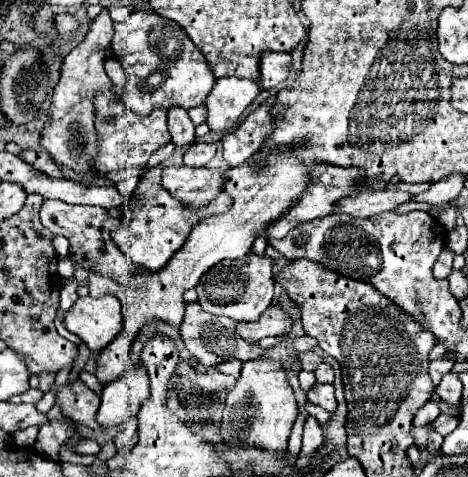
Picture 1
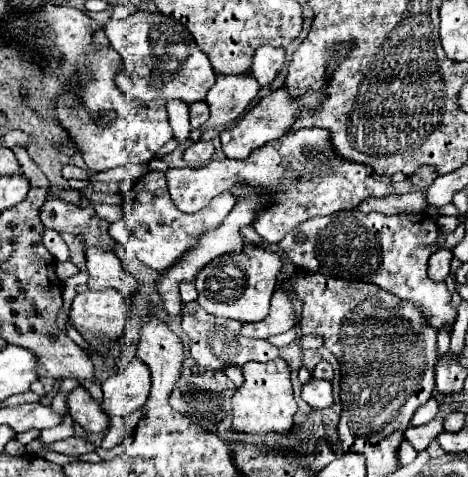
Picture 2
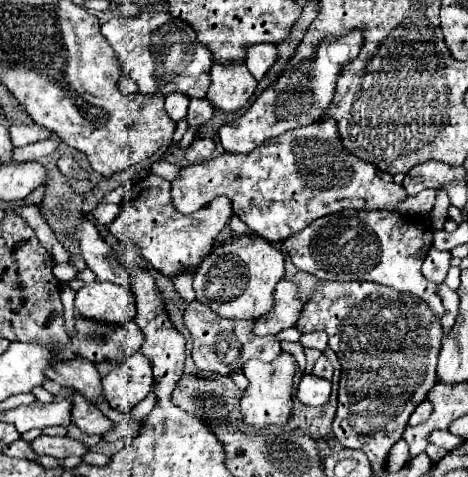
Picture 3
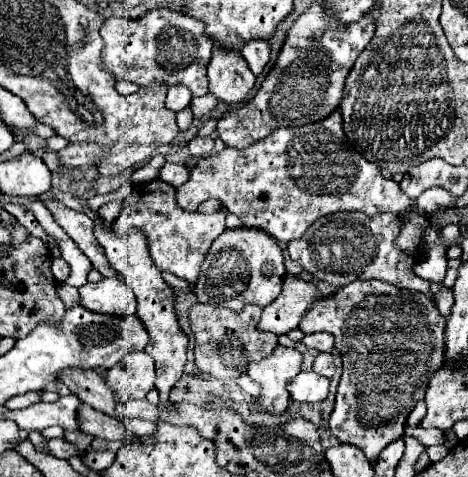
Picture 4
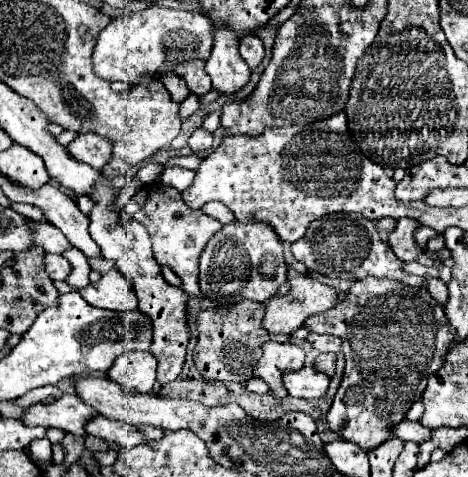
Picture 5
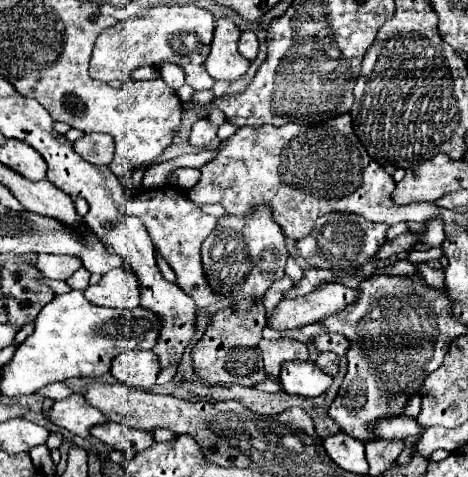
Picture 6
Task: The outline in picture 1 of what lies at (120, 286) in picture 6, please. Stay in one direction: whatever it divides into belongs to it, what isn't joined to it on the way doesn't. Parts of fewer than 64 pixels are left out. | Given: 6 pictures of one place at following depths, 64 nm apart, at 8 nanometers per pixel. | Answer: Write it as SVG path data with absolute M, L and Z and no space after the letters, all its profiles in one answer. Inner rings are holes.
M112 296L78 298L64 314L64 326L92 352L100 352L122 330L122 308Z

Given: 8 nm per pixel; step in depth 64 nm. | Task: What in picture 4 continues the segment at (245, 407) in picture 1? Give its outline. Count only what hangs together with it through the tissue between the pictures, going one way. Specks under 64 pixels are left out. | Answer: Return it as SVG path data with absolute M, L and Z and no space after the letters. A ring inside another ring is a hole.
M278 346L272 356L256 364L248 364L248 376L262 388L252 408L256 412L266 412L274 416L284 414L290 402L290 392L286 386L300 372L300 366L302 354L294 348L284 346Z

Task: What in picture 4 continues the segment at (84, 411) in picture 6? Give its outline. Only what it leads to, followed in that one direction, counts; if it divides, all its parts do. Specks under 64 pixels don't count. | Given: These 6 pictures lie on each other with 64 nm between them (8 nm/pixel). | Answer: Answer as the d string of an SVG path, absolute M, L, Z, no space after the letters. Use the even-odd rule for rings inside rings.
M62 396L52 404L36 402L22 410L10 410L4 414L6 420L12 420L22 430L44 430L46 426L62 426L64 430L78 430L78 412L80 400L76 396Z

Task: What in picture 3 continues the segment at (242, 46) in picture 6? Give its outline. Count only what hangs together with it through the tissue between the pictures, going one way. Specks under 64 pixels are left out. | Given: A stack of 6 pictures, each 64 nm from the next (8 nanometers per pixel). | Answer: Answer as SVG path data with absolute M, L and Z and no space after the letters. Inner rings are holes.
M258 44L256 48L248 48L246 66L252 72L252 76L260 82L270 70L270 66L276 62L276 58L278 58L278 52L274 44Z

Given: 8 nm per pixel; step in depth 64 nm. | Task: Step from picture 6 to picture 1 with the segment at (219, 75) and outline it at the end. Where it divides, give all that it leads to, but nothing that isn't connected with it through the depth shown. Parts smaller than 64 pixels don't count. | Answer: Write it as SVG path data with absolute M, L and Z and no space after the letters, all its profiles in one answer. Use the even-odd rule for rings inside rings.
M224 78L216 80L212 92L208 94L206 124L212 132L228 132L236 126L242 112L260 94L260 86L252 80Z

